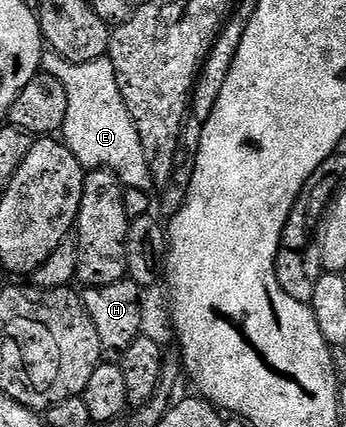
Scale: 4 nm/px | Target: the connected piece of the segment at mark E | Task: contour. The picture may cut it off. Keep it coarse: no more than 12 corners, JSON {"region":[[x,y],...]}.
{"region":[[108,56],[41,69],[67,91],[63,143],[87,171],[154,188]]}

